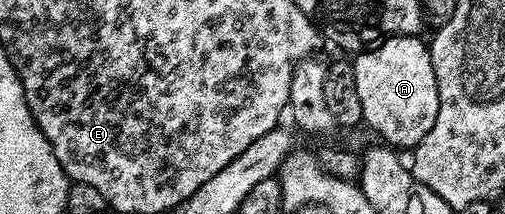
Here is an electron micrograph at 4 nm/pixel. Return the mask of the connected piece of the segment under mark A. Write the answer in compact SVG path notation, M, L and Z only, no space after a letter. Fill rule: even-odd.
M389 35L371 49L359 52L352 63L364 123L372 126L384 138L381 140L393 149L415 149L422 137L434 129L438 117L438 85L432 52L429 44L422 40L415 35Z

